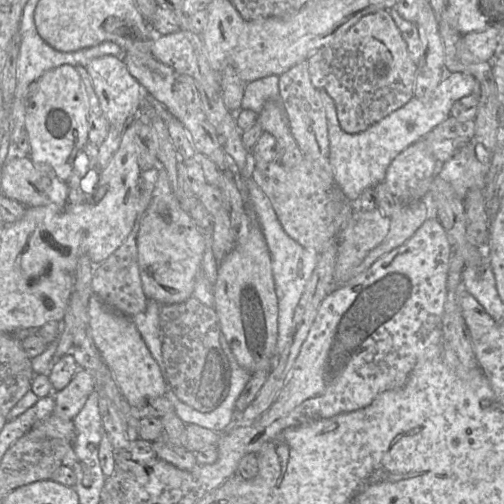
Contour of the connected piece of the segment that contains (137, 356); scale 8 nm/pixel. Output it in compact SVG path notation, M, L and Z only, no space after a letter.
M92 294L88 306L93 341L125 400L130 406L165 395L165 383L157 361L151 355L132 319L106 307Z

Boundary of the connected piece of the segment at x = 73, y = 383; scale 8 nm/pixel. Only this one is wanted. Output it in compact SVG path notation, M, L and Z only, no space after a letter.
M79 368L66 387L51 393L54 399L52 414L72 420L81 411L88 396L94 390L93 375L88 370Z

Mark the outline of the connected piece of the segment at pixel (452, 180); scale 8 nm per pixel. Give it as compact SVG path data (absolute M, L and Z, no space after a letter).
M475 138L457 148L454 155L440 164L438 175L451 184L457 195L465 199L470 189L485 188L486 178L490 170L491 158L479 161L474 149L478 144Z

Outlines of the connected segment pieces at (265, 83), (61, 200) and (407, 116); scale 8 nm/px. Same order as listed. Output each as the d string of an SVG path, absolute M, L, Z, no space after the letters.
M275 74L246 83L241 108L258 114L269 100L281 103L278 83L279 76Z
M16 155L4 165L1 192L25 207L65 208L68 186L49 166L39 165L28 155Z
M447 73L428 102L413 97L403 107L356 134L342 130L333 99L324 89L318 89L327 120L329 163L336 186L351 202L356 203L365 189L374 188L375 185L383 182L389 165L398 154L423 139L433 128L449 118L453 104L471 95L477 83L478 81L470 74Z

